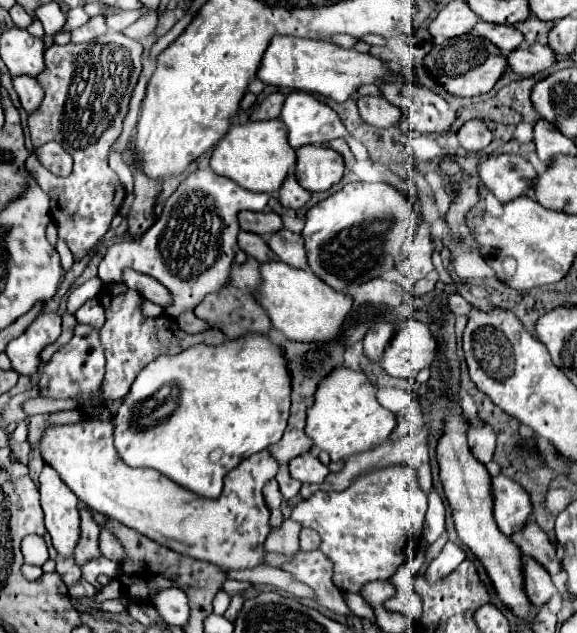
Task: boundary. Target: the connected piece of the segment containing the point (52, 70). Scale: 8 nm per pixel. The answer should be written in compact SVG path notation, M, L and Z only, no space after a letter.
M104 33L88 43L68 43L68 45L52 45L46 49L46 69L36 77L42 85L46 97L42 105L36 109L36 113L30 113L28 117L28 129L32 137L32 145L44 145L48 141L64 143L64 149L74 159L74 169L68 177L56 177L48 169L42 167L42 163L36 159L36 155L30 155L26 161L28 171L36 177L36 183L42 187L42 191L50 197L50 215L54 223L58 225L58 237L66 241L72 255L78 255L78 261L92 251L102 235L110 229L112 217L118 213L126 189L120 183L118 175L108 167L108 151L114 139L122 131L122 121L128 113L128 101L130 93L136 87L136 81L142 71L142 45L124 33Z

